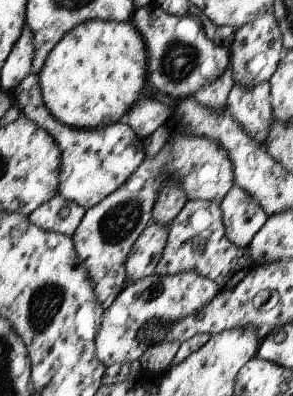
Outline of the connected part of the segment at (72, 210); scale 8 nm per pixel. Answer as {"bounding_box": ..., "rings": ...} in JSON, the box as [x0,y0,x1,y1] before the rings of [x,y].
{"bounding_box":[29,193,87,236],"rings":[[[57,193],[49,202],[45,202],[29,215],[29,222],[46,230],[63,236],[72,236],[82,221],[87,209],[76,202],[69,202]]]}

